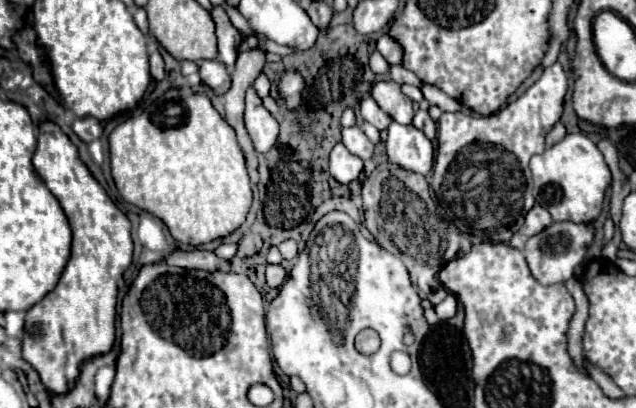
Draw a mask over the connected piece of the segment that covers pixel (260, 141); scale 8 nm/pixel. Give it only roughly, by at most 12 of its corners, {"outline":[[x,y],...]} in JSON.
{"outline":[[249,88],[245,126],[257,152],[275,146],[279,124]]}

